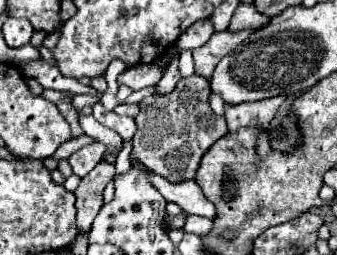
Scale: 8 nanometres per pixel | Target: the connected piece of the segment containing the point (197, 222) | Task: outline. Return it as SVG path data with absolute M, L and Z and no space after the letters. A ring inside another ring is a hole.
M187 216L187 222L185 222L185 232L191 232L191 234L197 234L201 238L205 238L207 232L211 232L211 226L213 222L209 218L201 218L201 216Z

